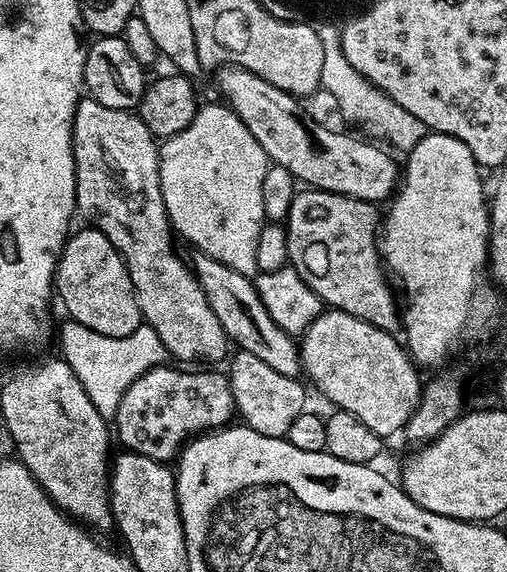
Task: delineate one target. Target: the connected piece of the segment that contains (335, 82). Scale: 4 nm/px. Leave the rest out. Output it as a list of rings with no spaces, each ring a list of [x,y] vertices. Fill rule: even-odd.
[[[318,23],[315,28],[324,51],[321,86],[325,92],[327,90],[331,94],[342,116],[361,127],[360,131],[368,137],[386,142],[390,147],[395,146],[401,149],[401,152],[411,151],[427,133],[424,124],[403,107],[398,106],[375,84],[369,83],[363,75],[353,70],[353,66],[349,65],[349,60],[344,56],[344,50],[340,44],[341,30],[337,24],[335,26]],[[383,140],[388,140],[388,142]]]

